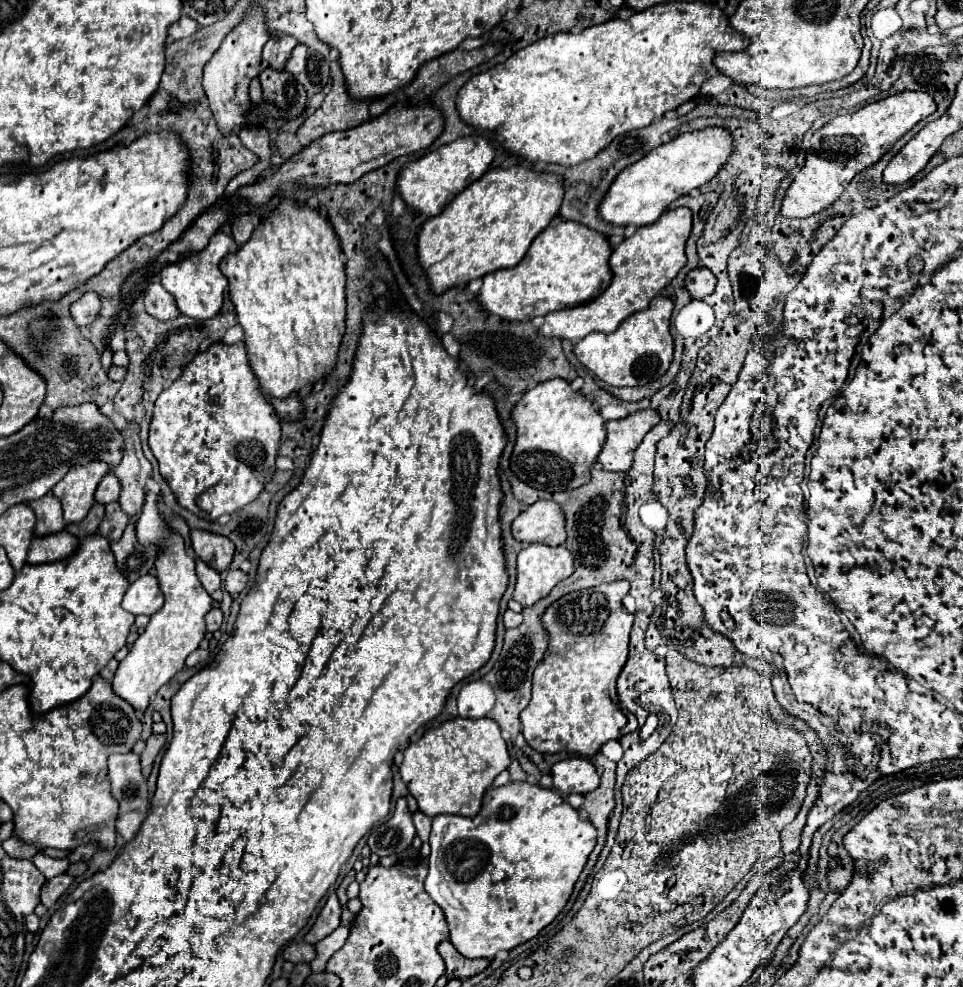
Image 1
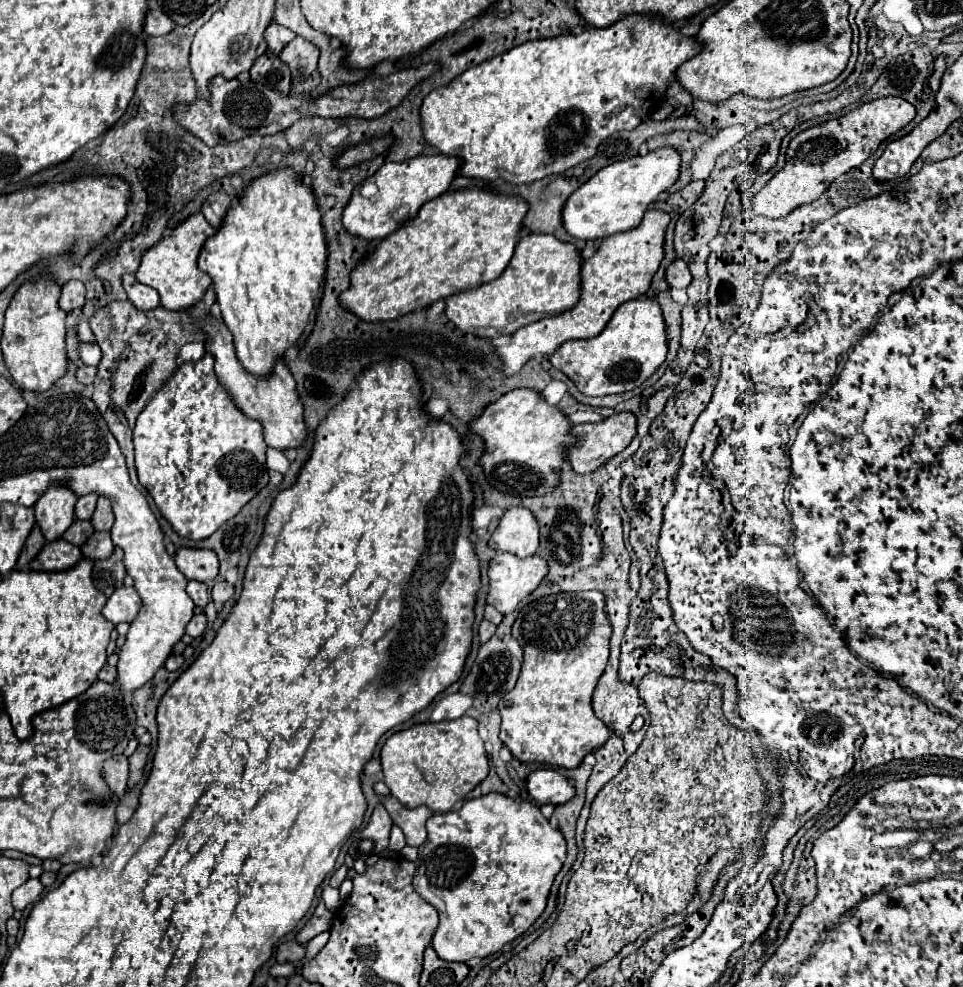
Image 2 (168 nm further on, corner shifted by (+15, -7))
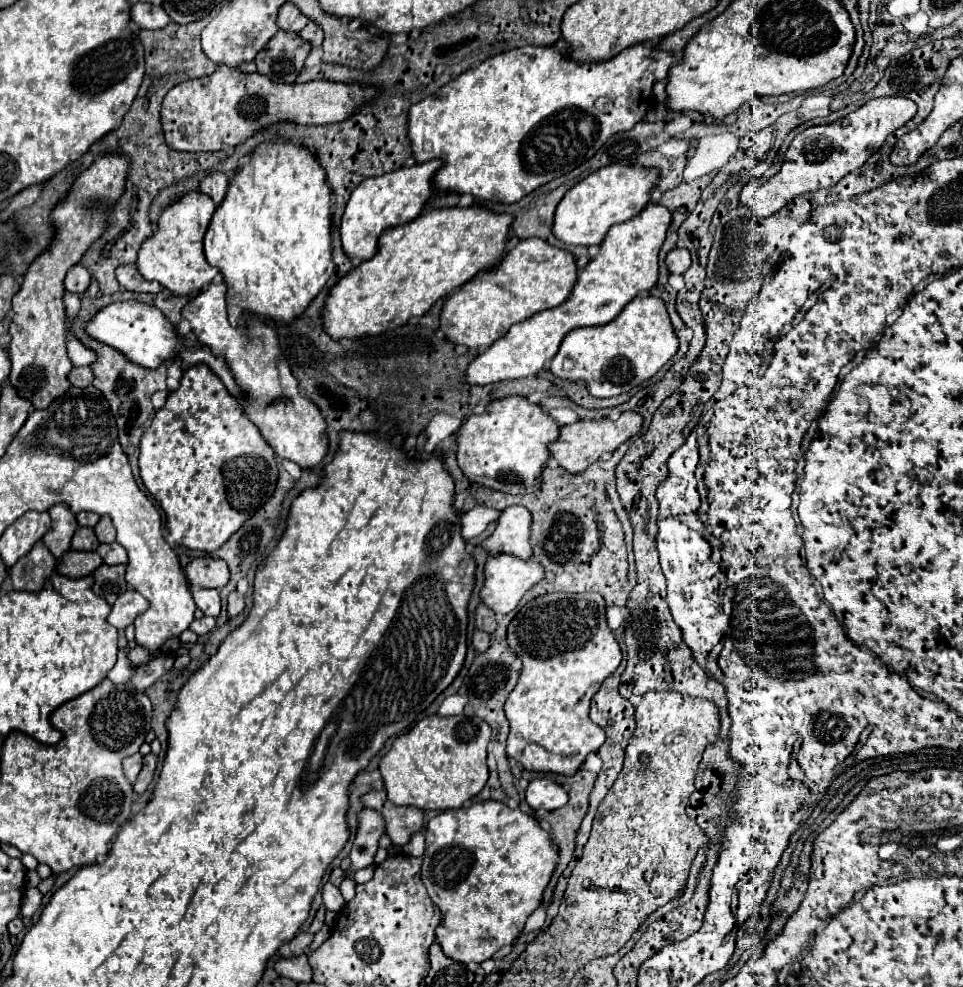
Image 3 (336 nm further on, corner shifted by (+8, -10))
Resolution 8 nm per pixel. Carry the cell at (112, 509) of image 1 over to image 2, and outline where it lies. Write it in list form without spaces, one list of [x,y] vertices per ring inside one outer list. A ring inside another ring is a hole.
[[[95,531],[87,543],[81,547],[83,555],[91,561],[97,561],[97,559],[109,559],[109,555],[113,553],[113,543],[111,543],[111,535],[107,531]]]

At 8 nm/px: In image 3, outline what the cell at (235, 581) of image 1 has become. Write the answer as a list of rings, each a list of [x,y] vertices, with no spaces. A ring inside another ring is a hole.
[[[238,590],[230,592],[230,594],[228,594],[228,614],[234,618],[234,616],[238,616],[242,610],[244,610],[244,596],[242,596]]]

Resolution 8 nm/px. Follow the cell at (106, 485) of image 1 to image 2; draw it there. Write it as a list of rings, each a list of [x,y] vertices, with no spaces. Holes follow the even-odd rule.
[[[83,495],[77,499],[75,503],[75,517],[77,519],[91,519],[93,511],[95,511],[95,503],[97,503],[97,495]]]

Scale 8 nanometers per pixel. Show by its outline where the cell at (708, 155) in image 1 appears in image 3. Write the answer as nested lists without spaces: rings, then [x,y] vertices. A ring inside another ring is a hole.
[[[610,164],[582,182],[578,182],[574,188],[570,188],[562,202],[556,208],[554,216],[554,234],[566,244],[582,244],[592,246],[600,244],[608,232],[610,226],[628,222],[636,214],[644,210],[644,206],[650,200],[652,188],[656,188],[660,182],[660,170],[656,168],[636,168],[636,166],[624,166],[624,164]]]

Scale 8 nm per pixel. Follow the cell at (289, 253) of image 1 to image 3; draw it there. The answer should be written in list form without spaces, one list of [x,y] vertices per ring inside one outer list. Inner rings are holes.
[[[286,140],[260,144],[252,152],[250,164],[240,168],[228,186],[228,194],[216,208],[204,236],[204,254],[210,266],[218,266],[228,284],[228,316],[234,328],[244,328],[244,314],[254,314],[274,322],[296,320],[318,292],[326,286],[334,264],[330,246],[330,190],[326,174],[316,156]]]

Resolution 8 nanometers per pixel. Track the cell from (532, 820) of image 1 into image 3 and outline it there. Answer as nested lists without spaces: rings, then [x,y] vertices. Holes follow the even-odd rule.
[[[474,802],[468,808],[446,810],[434,816],[426,826],[426,852],[422,864],[422,882],[428,896],[442,912],[442,924],[436,928],[436,940],[444,954],[456,962],[484,962],[500,948],[512,944],[528,916],[542,904],[544,890],[560,862],[560,852],[550,834],[540,828],[538,820],[520,808],[512,810],[504,802]]]

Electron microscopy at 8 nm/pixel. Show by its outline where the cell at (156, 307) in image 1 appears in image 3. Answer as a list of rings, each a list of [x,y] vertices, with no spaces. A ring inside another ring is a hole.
[[[134,266],[116,268],[116,278],[118,278],[120,286],[130,290],[130,292],[148,292],[148,294],[158,294],[160,292],[160,284],[140,278],[140,274]]]

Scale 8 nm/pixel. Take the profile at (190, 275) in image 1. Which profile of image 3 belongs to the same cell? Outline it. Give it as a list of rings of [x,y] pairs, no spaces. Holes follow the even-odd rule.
[[[188,192],[176,204],[166,208],[160,216],[158,232],[154,232],[154,236],[148,238],[138,252],[136,268],[142,278],[160,282],[174,296],[190,296],[204,290],[218,274],[218,270],[206,262],[202,246],[214,212],[214,202],[210,198],[204,198],[200,192]]]

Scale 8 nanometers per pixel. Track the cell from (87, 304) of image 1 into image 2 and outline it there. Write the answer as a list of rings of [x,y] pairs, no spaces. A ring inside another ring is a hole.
[[[67,281],[63,285],[63,293],[59,299],[59,307],[67,313],[81,309],[85,305],[85,285],[81,281]]]

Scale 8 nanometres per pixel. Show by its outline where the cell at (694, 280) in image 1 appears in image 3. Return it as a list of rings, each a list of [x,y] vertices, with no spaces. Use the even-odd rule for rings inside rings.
[[[676,248],[666,256],[666,266],[672,274],[684,274],[690,268],[690,254],[686,248]]]

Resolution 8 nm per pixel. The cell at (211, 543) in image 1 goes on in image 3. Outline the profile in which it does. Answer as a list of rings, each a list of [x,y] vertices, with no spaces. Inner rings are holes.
[[[194,558],[186,566],[186,578],[196,588],[216,588],[220,590],[230,580],[230,572],[224,560],[218,558]]]

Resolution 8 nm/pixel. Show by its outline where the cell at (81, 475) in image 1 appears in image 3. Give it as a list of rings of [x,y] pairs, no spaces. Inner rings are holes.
[[[54,504],[48,510],[48,514],[52,518],[52,528],[44,534],[42,542],[48,546],[48,550],[56,558],[62,558],[62,554],[70,548],[70,538],[74,530],[78,528],[78,522],[76,522],[74,512],[66,504]]]

